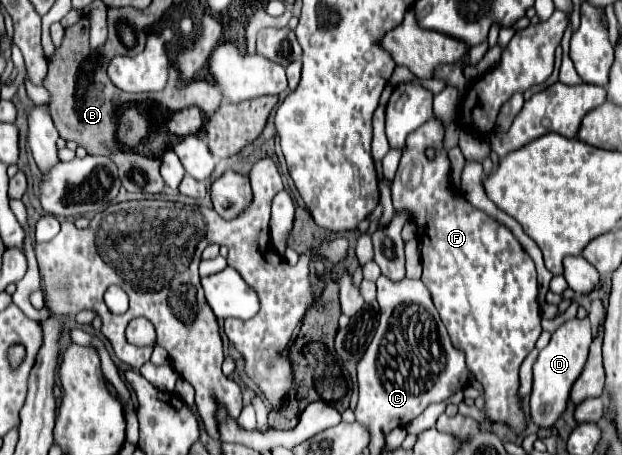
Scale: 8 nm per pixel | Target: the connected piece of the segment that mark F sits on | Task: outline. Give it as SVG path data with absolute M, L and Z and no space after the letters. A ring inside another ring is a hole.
M433 117L407 137L399 171L391 185L393 207L395 211L411 213L417 225L417 237L421 245L423 263L421 281L431 291L433 303L441 315L443 325L449 331L451 343L465 353L469 371L483 385L485 399L483 410L478 410L474 405L468 406L462 401L458 406L458 413L470 416L479 423L487 419L493 423L505 423L515 435L521 435L527 427L527 417L523 413L523 401L519 397L519 367L523 359L529 355L529 351L535 347L537 337L541 335L535 263L503 223L489 217L485 211L475 209L465 197L457 195L451 189L449 179L451 163L443 147L443 135L445 135L443 123L437 117Z

